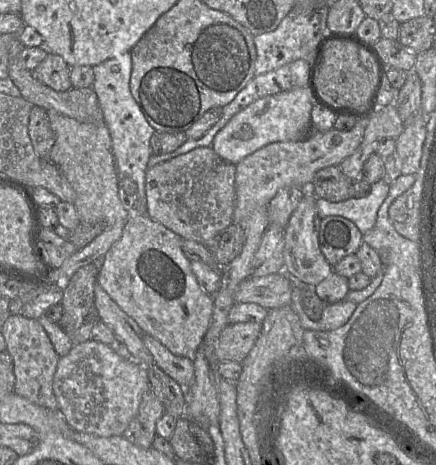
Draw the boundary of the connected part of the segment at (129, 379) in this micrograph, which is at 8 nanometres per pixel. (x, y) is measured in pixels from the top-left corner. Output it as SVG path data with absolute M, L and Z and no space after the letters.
M92 340L75 344L70 352L59 359L53 379L53 392L59 410L73 429L101 437L123 436L138 412L145 392L150 388L147 368L133 359L125 359L104 343Z

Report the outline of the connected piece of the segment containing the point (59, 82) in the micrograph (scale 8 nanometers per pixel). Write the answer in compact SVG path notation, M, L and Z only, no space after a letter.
M48 53L46 58L32 71L33 76L55 91L67 91L72 87L71 67L57 54Z

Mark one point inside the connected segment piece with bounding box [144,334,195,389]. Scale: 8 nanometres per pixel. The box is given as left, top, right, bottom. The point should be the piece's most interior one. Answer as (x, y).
(181, 369)

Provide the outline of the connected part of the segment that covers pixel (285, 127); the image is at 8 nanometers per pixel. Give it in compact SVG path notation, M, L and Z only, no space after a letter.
M308 75L307 87L262 97L238 112L215 135L211 147L223 160L237 165L246 156L270 143L302 140L311 132L313 105Z

